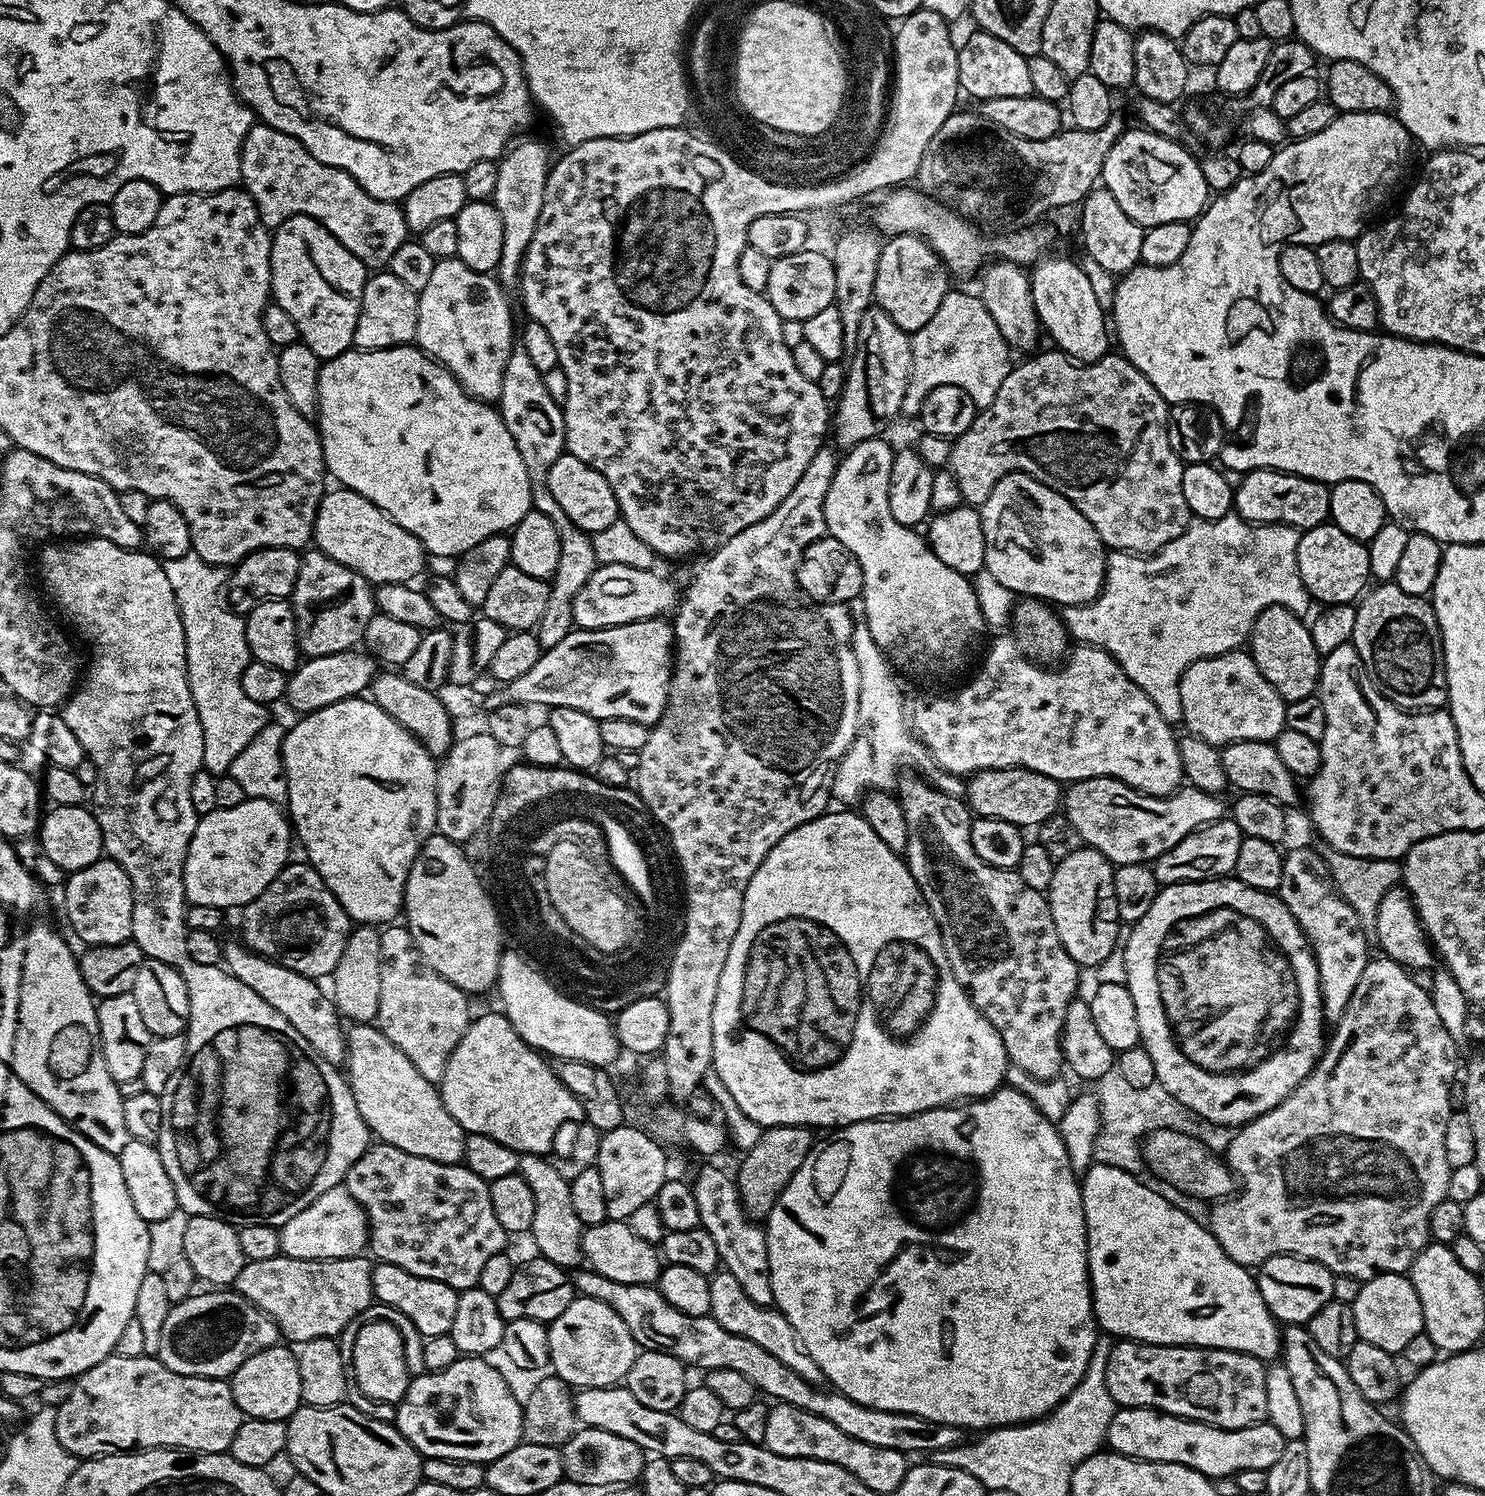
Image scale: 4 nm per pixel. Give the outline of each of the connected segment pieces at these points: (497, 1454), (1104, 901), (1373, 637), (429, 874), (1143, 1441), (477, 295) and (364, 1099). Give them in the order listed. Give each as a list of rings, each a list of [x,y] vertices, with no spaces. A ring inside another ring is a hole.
[[[464,1356],[454,1362],[454,1366],[446,1366],[446,1370],[441,1372],[424,1372],[411,1377],[411,1384],[406,1390],[406,1394],[401,1398],[396,1410],[395,1425],[399,1428],[403,1436],[408,1439],[421,1457],[427,1458],[446,1458],[447,1460],[465,1460],[466,1462],[474,1462],[475,1464],[483,1464],[487,1466],[494,1458],[502,1458],[502,1454],[506,1454],[506,1450],[514,1450],[516,1444],[521,1443],[524,1434],[524,1409],[521,1401],[516,1400],[516,1396],[512,1393],[510,1385],[504,1381],[504,1376],[492,1364],[487,1364],[489,1361],[484,1358],[474,1356]]]
[[[1083,846],[1057,864],[1046,895],[1066,954],[1084,970],[1094,970],[1106,962],[1118,946],[1122,929],[1118,902],[1114,898],[1114,865],[1098,850]]]
[[[1395,582],[1375,586],[1359,597],[1350,641],[1358,650],[1368,677],[1390,703],[1409,712],[1443,709],[1448,702],[1448,687],[1440,627],[1431,599],[1406,594]]]
[[[433,834],[422,846],[418,858],[410,866],[410,874],[406,878],[404,891],[403,919],[410,935],[414,938],[416,949],[422,954],[424,961],[435,972],[442,974],[454,986],[458,986],[465,994],[472,992],[488,992],[497,987],[500,979],[500,958],[506,951],[506,936],[502,931],[501,913],[488,897],[484,884],[480,881],[481,873],[467,860],[461,845],[450,838]]]
[[[1117,1407],[1110,1422],[1106,1441],[1111,1451],[1129,1456],[1131,1460],[1190,1466],[1209,1478],[1232,1478],[1242,1470],[1266,1470],[1278,1462],[1285,1443],[1284,1436],[1267,1422],[1230,1430],[1215,1428],[1197,1420],[1184,1420],[1181,1416],[1171,1416],[1169,1412],[1158,1412],[1155,1408],[1121,1407]]]
[[[458,258],[438,260],[426,286],[418,294],[415,347],[449,372],[474,400],[499,401],[502,374],[514,347],[512,308],[495,275],[470,270]]]
[[[353,1023],[346,1035],[346,1079],[369,1133],[379,1143],[398,1146],[398,1150],[406,1150],[406,1154],[418,1154],[443,1164],[461,1163],[466,1133],[450,1118],[437,1085],[422,1078],[422,1074],[414,1070],[414,1062],[372,1024]]]

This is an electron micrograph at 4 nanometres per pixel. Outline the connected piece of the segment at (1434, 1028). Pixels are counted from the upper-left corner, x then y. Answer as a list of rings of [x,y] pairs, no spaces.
[[[1369,959],[1366,970],[1362,970],[1362,978],[1358,978],[1358,986],[1354,986],[1354,994],[1350,994],[1350,1002],[1342,1018],[1335,1021],[1336,1033],[1333,1036],[1331,1033],[1324,1051],[1320,1053],[1319,1062],[1309,1071],[1308,1077],[1281,1104],[1274,1106],[1274,1110],[1235,1129],[1235,1136],[1226,1153],[1226,1163],[1238,1181],[1238,1191],[1211,1205],[1206,1227],[1218,1246],[1222,1246],[1234,1262],[1246,1269],[1252,1270],[1265,1264],[1271,1256],[1297,1256],[1326,1266],[1333,1276],[1349,1276],[1363,1282],[1384,1272],[1407,1273],[1416,1255],[1430,1242],[1430,1214],[1434,1214],[1434,1206],[1438,1206],[1438,1202],[1448,1199],[1452,1174],[1452,1167],[1446,1158],[1446,1122],[1454,1111],[1452,1083],[1458,1080],[1458,1049],[1449,1031],[1442,1026],[1429,992],[1418,986],[1415,975],[1397,961],[1379,959]]]

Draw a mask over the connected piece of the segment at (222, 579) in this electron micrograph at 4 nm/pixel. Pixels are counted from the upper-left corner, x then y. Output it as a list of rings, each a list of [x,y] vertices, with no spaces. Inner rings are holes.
[[[193,551],[182,558],[165,560],[163,565],[166,578],[170,578],[170,587],[174,589],[174,598],[186,634],[190,694],[202,722],[203,771],[224,774],[234,758],[270,722],[269,709],[254,702],[254,698],[246,698],[242,691],[242,670],[246,670],[250,659],[244,633],[244,616],[229,610],[222,599],[230,575],[225,565],[206,562]]]

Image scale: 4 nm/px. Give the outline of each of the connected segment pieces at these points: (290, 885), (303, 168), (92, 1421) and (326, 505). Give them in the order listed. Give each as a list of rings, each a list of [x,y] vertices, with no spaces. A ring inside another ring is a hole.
[[[307,862],[285,864],[274,882],[270,882],[258,898],[244,905],[242,915],[242,942],[251,952],[313,978],[331,977],[334,966],[338,966],[338,958],[342,958],[342,950],[346,950],[346,938],[354,927],[338,898],[334,898],[326,882]]]
[[[253,123],[246,134],[240,151],[240,179],[244,191],[250,194],[254,206],[258,206],[258,214],[267,228],[274,230],[291,216],[314,218],[369,270],[380,270],[387,266],[390,258],[394,258],[394,250],[398,250],[398,246],[410,238],[404,209],[397,201],[374,198],[365,188],[358,186],[350,174],[318,162],[318,158],[314,158],[314,154],[310,154],[302,142],[290,138],[290,134],[282,134],[282,130],[274,130],[269,124]]]
[[[110,1355],[102,1362],[90,1366],[83,1374],[71,1381],[72,1389],[68,1397],[56,1408],[56,1429],[58,1430],[58,1442],[66,1446],[66,1450],[77,1458],[91,1458],[93,1456],[116,1456],[119,1452],[138,1452],[145,1448],[174,1448],[185,1452],[228,1452],[234,1442],[234,1434],[238,1434],[238,1426],[246,1419],[240,1411],[238,1402],[234,1402],[231,1383],[227,1379],[212,1380],[208,1376],[187,1376],[186,1374],[174,1374],[154,1356],[139,1356],[138,1358],[126,1358],[125,1356]]]
[[[347,486],[325,491],[316,511],[312,540],[319,551],[334,562],[342,562],[342,566],[350,566],[373,586],[415,581],[426,561],[422,542],[410,530],[387,515],[385,509],[374,506],[362,492],[351,492]]]

